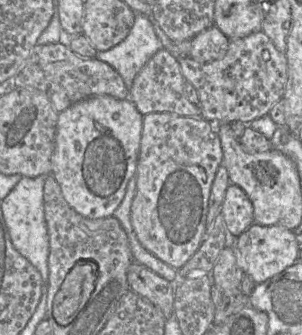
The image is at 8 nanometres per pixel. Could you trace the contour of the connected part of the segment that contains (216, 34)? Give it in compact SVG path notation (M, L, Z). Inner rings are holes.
M215 25L199 33L189 41L174 44L174 53L177 57L190 57L199 63L211 63L222 59L229 47L230 40Z

